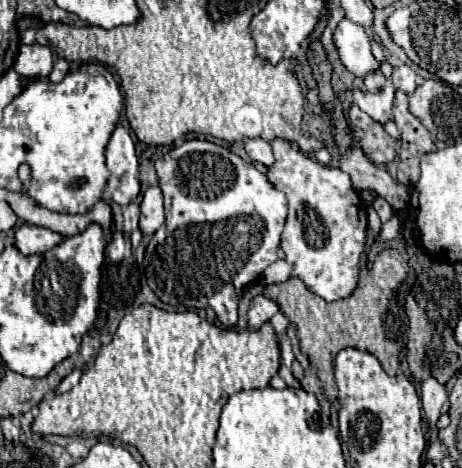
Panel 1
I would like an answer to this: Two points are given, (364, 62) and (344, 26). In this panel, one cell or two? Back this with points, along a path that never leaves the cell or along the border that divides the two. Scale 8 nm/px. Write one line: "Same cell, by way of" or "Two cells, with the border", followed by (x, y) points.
Same cell, by way of (346, 47)

